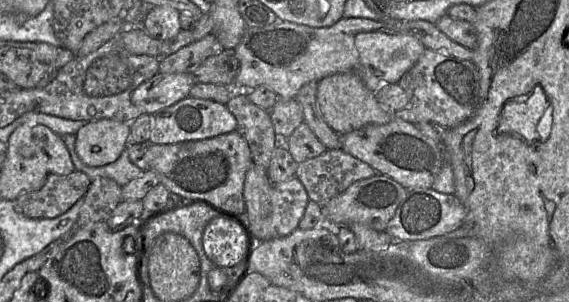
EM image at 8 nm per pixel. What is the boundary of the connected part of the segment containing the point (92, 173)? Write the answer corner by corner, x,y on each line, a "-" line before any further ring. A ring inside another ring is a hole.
65,134
59,136
61,136
70,153
75,170
85,173
91,180
99,177
110,178
119,186
123,187
132,179
139,177
143,172
131,162
127,148
125,148
119,158
112,163
99,167
87,166
81,161
75,151
75,135

